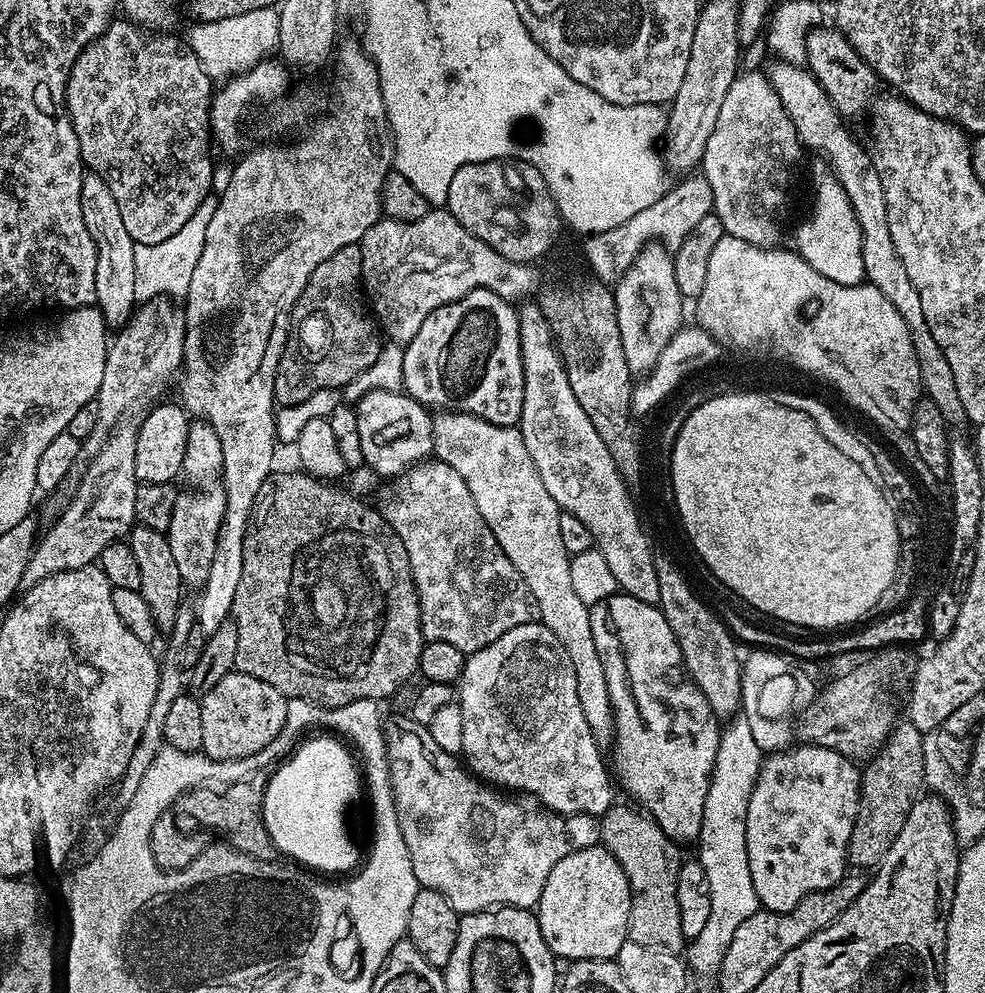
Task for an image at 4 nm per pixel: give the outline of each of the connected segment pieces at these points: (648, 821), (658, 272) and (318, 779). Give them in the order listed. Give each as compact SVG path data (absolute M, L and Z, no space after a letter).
M613 803L600 820L600 844L607 848L610 854L614 854L630 882L632 901L628 939L642 942L642 946L683 949L686 941L682 934L682 910L678 910L681 845L670 839L662 830L662 826L658 826L658 822L651 816L633 808L628 804Z
M648 244L615 281L618 334L622 334L622 350L626 350L626 362L633 374L644 374L653 368L658 362L658 354L666 348L666 342L685 323L686 301L674 279L672 258L673 253L663 244Z
M328 735L322 738L314 738L308 741L306 744L300 745L295 749L295 752L286 760L283 761L279 767L275 769L271 778L274 780L272 788L262 792L262 815L264 817L264 827L268 830L271 843L276 845L288 856L289 859L296 861L303 867L318 871L322 874L328 874L324 872L346 872L352 869L357 863L357 866L361 863L362 852L357 842L352 838L350 830L348 828L348 822L346 820L348 816L348 810L355 800L358 790L362 788L362 772L355 756L355 753L349 748L349 750L342 744L344 743L337 737Z

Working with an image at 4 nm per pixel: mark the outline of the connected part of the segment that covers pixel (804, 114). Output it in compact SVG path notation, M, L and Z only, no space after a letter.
M776 60L766 68L766 75L774 94L778 94L801 145L805 149L817 148L825 156L821 157L838 178L842 190L846 190L846 198L850 200L854 218L858 220L862 232L865 281L882 290L882 294L886 294L886 298L894 302L898 314L902 314L902 319L906 321L923 381L923 395L936 403L947 425L965 423L962 402L958 402L958 394L954 390L954 374L950 371L950 362L946 362L942 346L934 342L934 334L930 334L930 326L926 326L926 314L922 314L922 301L918 298L918 290L914 290L914 282L910 282L910 274L906 274L906 266L902 266L902 258L898 258L898 250L894 250L894 242L890 238L890 222L886 222L886 194L882 194L882 178L878 178L871 151L865 145L863 148L844 129L840 113L807 67Z

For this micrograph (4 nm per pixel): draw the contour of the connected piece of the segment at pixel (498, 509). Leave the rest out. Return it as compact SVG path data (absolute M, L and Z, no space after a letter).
M440 410L432 416L432 432L434 435L434 452L444 460L462 478L466 478L466 486L470 486L470 494L474 494L474 502L478 502L478 510L482 518L486 518L492 532L498 538L498 546L518 566L518 574L530 586L532 596L536 599L536 611L539 623L546 625L566 646L566 654L570 654L570 662L574 662L574 676L578 678L578 700L582 702L582 712L586 714L586 722L590 722L590 732L594 734L594 742L602 750L613 747L616 734L616 719L612 713L610 686L606 678L606 666L602 666L602 658L598 658L598 646L594 646L594 630L590 626L590 605L578 598L570 579L570 562L572 556L562 542L562 526L560 525L561 509L554 498L550 498L546 485L534 466L534 458L530 458L530 450L526 450L526 442L522 438L519 427L503 428L500 424L488 422L469 412Z

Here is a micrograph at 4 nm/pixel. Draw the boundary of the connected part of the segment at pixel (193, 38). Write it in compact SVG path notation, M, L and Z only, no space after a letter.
M276 8L254 10L241 17L224 18L219 22L197 23L188 37L189 45L195 56L202 62L204 69L214 78L232 78L248 72L265 59L277 47L280 39L280 13Z

